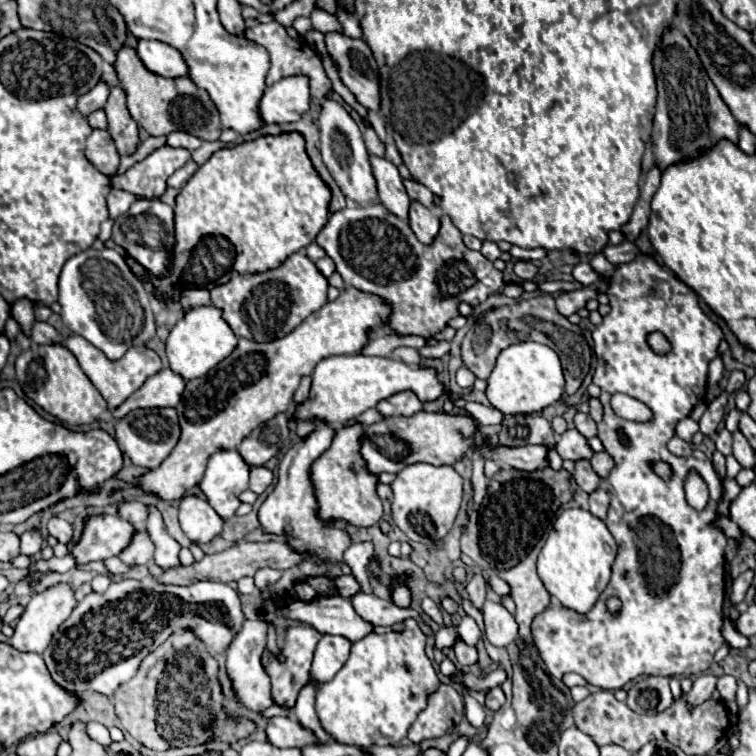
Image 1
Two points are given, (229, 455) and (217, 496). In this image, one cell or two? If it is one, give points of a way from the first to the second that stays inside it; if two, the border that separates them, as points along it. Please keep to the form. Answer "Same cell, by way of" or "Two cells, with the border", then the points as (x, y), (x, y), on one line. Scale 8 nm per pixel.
Same cell, by way of (235, 473), (217, 493)

